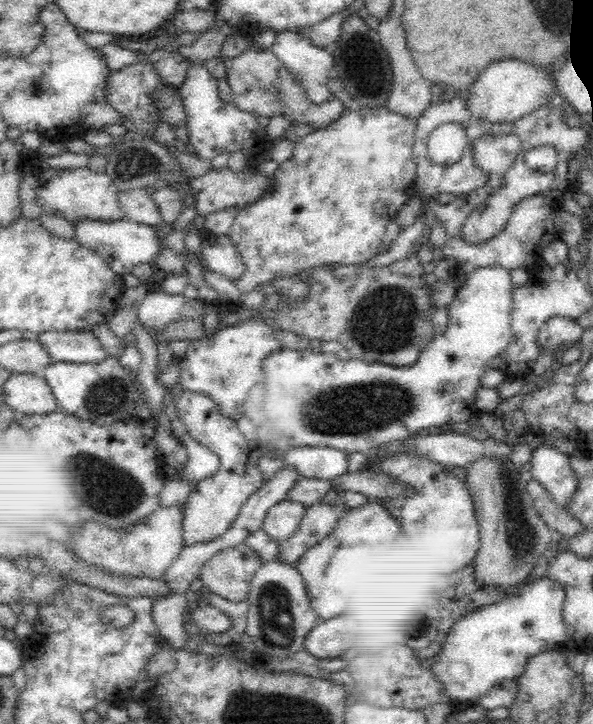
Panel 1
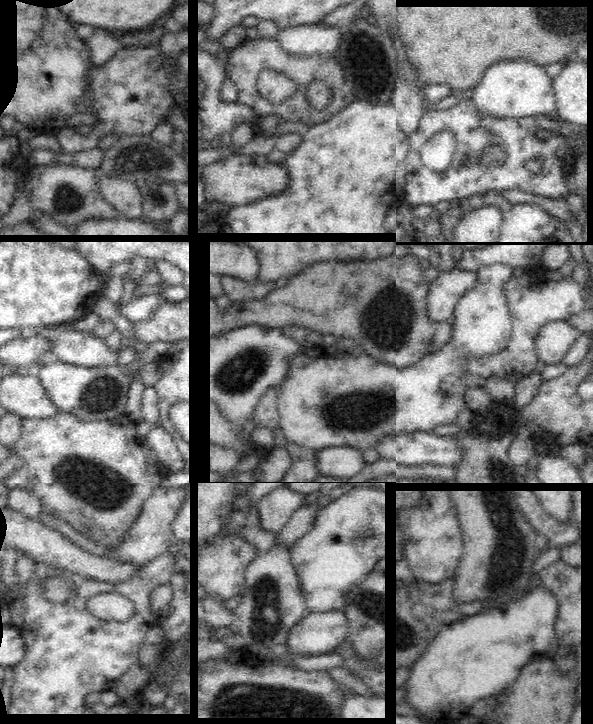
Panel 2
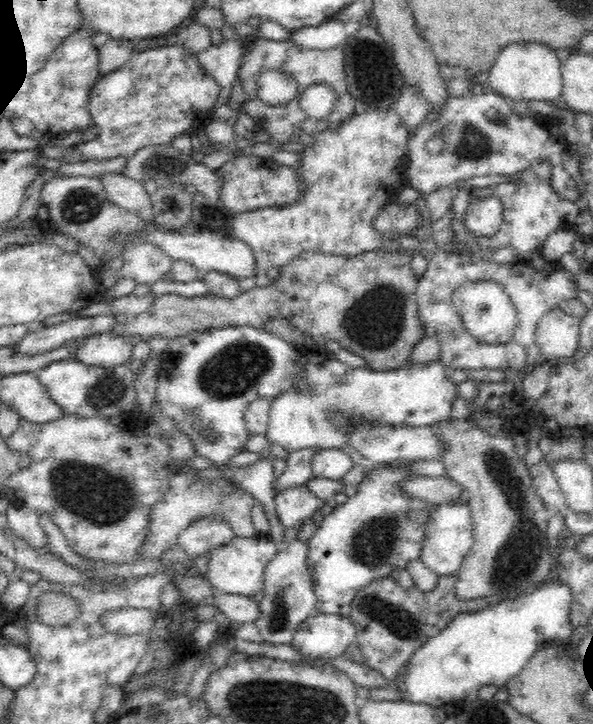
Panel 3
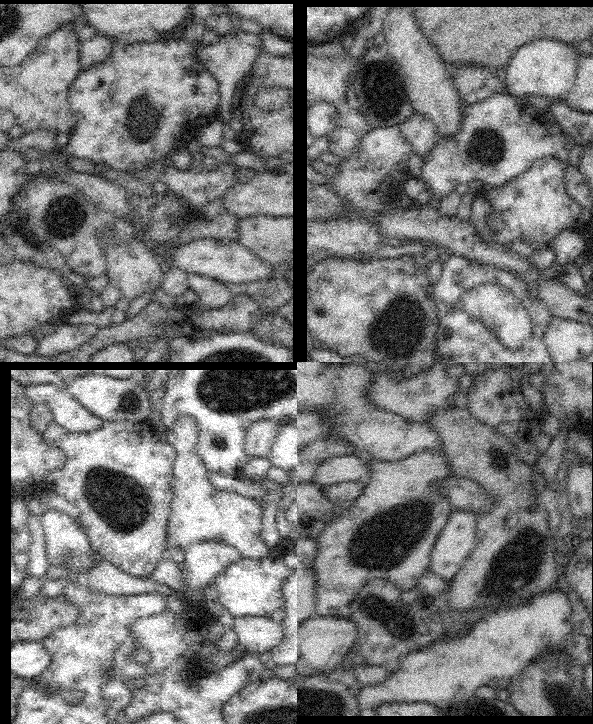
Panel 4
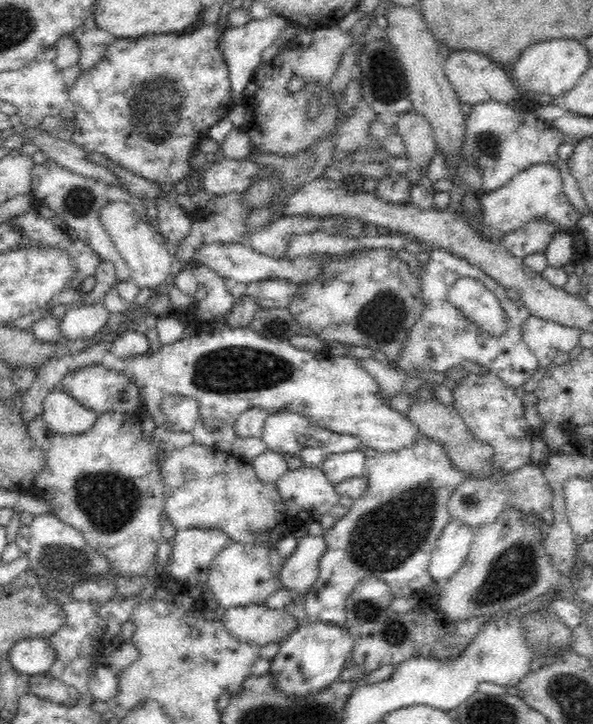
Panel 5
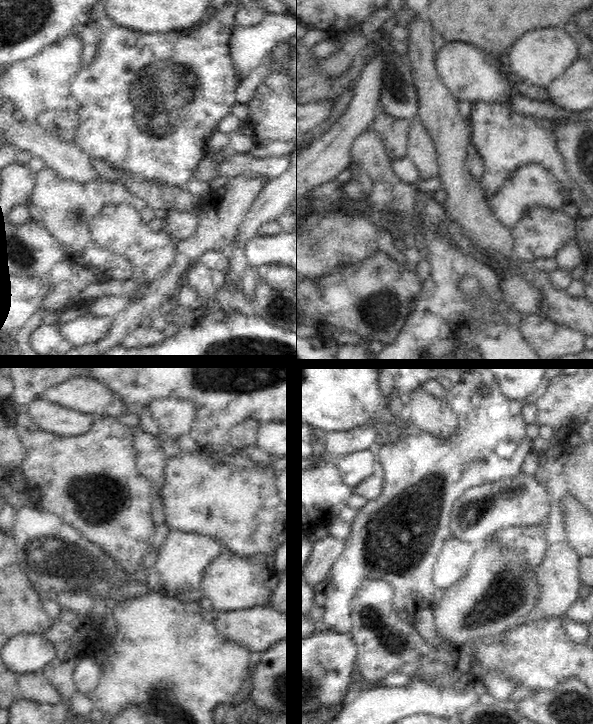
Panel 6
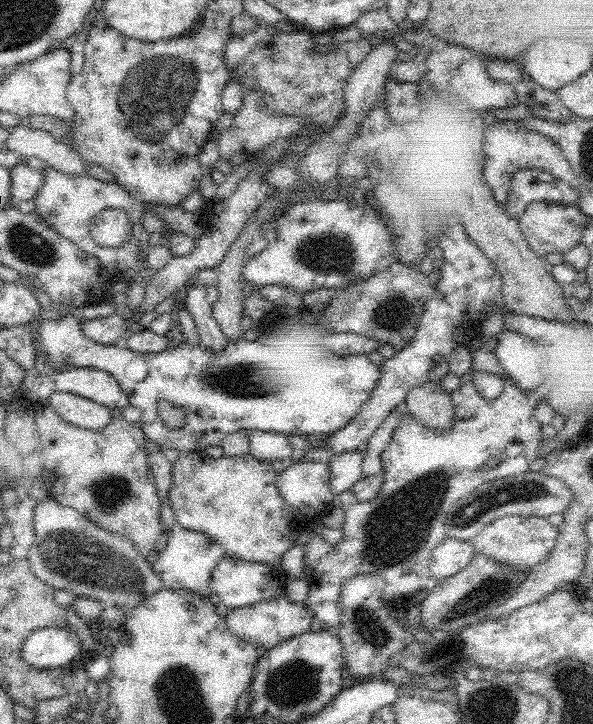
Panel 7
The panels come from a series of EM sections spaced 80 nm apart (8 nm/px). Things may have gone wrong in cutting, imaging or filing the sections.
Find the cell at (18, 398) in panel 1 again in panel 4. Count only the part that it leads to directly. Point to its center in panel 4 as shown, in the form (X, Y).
(68, 413)

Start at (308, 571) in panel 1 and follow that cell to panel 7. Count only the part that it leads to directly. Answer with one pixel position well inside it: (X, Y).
(428, 472)

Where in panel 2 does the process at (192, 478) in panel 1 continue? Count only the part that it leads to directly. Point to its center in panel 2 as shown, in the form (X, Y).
(234, 368)

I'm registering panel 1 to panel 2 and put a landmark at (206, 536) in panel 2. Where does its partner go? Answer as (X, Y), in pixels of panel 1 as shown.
(217, 542)

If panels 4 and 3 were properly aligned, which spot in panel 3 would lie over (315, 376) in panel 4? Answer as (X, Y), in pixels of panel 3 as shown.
(311, 377)

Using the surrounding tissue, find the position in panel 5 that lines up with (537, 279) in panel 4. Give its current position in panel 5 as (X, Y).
(523, 282)

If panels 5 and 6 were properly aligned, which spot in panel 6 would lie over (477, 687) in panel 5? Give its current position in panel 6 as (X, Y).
(479, 702)

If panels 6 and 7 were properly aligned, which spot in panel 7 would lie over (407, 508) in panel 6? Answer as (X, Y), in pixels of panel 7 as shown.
(402, 507)

